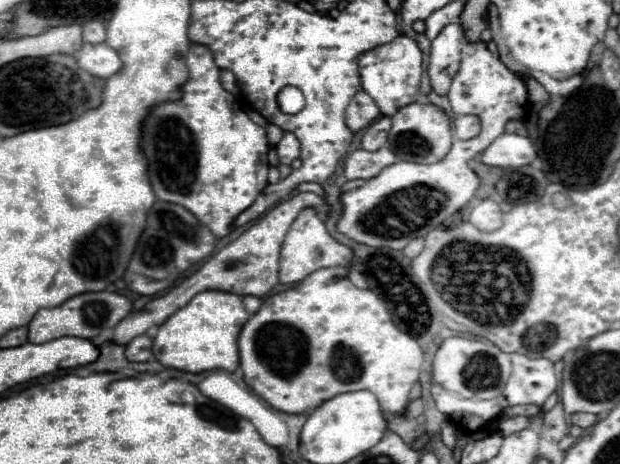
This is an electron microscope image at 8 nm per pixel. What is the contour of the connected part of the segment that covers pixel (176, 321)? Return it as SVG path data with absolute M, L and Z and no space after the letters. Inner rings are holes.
M201 291L185 307L173 313L153 339L153 355L165 367L201 373L201 371L235 371L239 365L237 337L249 313L243 307L243 297L227 291Z

